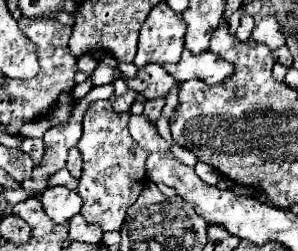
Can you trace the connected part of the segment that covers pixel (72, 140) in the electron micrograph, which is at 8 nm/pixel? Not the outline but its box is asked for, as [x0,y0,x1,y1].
[22,85,114,193]

